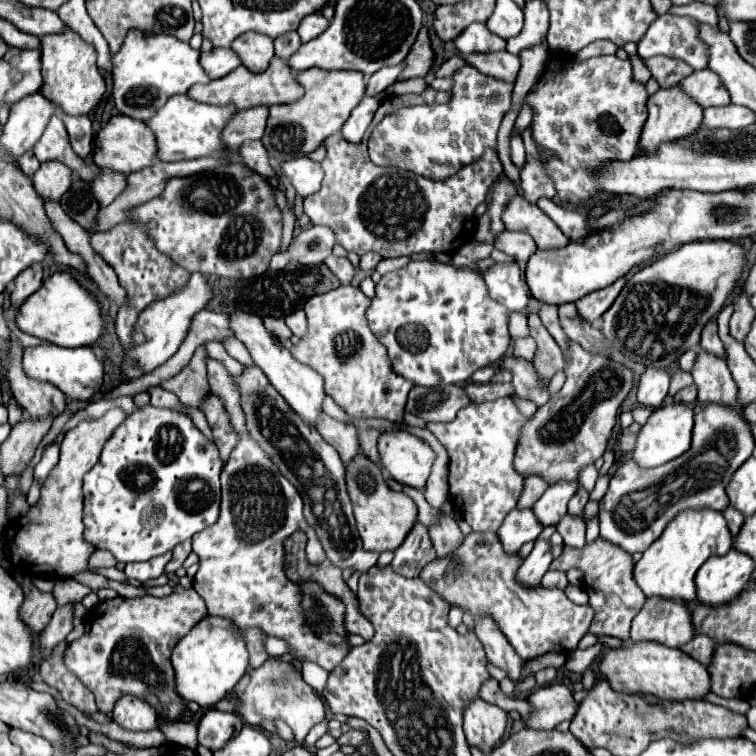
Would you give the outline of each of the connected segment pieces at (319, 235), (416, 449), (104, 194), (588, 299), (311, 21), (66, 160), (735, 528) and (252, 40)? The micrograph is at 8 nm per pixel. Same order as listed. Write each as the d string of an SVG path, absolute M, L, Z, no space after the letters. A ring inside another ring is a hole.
M310 226L308 230L300 232L292 240L292 244L288 246L288 250L284 254L278 252L272 258L270 268L280 270L288 262L300 262L300 264L308 264L308 266L320 264L332 254L334 244L336 244L336 236L334 236L332 228L328 228L328 226Z
M388 432L378 438L382 468L404 486L422 490L434 464L434 450L410 432Z
M106 170L100 178L96 178L92 182L92 192L94 192L94 198L98 200L100 206L108 206L124 190L124 186L126 186L126 176L124 174Z
M618 278L614 284L602 288L602 290L596 290L596 292L590 292L588 296L580 298L576 302L576 308L578 308L578 314L588 320L588 322L596 322L600 320L600 316L612 306L612 302L616 300L616 296L620 294L620 290L624 288L626 284L626 278Z
M314 12L314 14L308 14L302 18L302 22L298 26L298 34L300 34L302 42L310 42L316 36L320 36L328 28L328 24L330 22L320 12Z
M58 116L50 118L42 138L34 146L34 154L40 162L60 160L62 164L66 164L74 174L78 174L86 182L92 182L96 176L100 176L104 172L100 166L92 164L90 160L80 158L72 150L70 142L68 142L68 132L66 132L66 128Z
M728 506L722 514L724 514L726 522L728 522L728 530L732 532L732 536L736 536L736 534L740 532L740 526L742 526L742 522L744 522L744 516L742 516L736 508L732 508L732 506Z
M246 32L232 42L232 50L248 70L264 72L274 56L274 40L264 34Z

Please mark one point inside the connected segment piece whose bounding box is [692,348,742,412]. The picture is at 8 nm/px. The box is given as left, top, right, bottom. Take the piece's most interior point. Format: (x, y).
(711, 375)

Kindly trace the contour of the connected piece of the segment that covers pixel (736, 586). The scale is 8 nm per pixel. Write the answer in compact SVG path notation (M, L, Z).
M738 550L708 558L696 574L698 600L712 606L734 600L752 582L752 572L754 560Z

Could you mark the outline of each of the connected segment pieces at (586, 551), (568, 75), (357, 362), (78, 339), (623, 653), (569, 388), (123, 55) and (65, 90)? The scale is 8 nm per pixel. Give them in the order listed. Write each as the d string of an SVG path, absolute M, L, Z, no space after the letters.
M598 536L594 542L586 542L578 550L564 544L562 554L558 558L554 558L554 562L550 564L550 570L570 570L570 568L584 572L582 588L586 590L586 594L590 598L588 604L596 612L590 632L594 632L598 636L616 636L616 638L628 640L630 622L642 610L642 606L646 602L644 592L638 588L638 584L634 582L634 576L632 576L632 568L634 568L632 556L628 552L620 550L620 546L614 546L612 542Z
M572 56L558 58L562 68L534 86L526 96L526 102L534 106L532 134L538 150L552 150L562 162L556 164L552 160L546 166L558 196L578 202L600 192L596 188L594 172L598 172L604 162L628 160L638 154L640 134L648 118L648 92L642 82L634 80L628 58L598 56L582 64L576 64Z
M338 286L336 290L312 296L304 304L308 330L290 352L298 362L310 366L324 378L326 394L332 396L348 416L400 422L412 384L406 378L396 376L388 362L388 352L376 342L372 330L368 330L364 318L368 302L370 298L354 286Z
M56 272L42 282L40 290L18 306L16 326L36 338L44 338L56 346L78 348L96 342L102 334L100 304L66 272Z
M656 642L628 644L620 650L606 650L600 660L598 672L610 682L616 692L624 694L652 694L670 702L704 700L710 692L710 674L704 664L690 658L678 648L660 646Z
M572 344L570 366L566 366L566 382L560 392L536 410L528 424L520 430L514 468L524 476L540 476L550 486L556 482L576 482L578 474L594 464L606 450L606 442L616 424L622 400L632 388L634 374L606 358L590 354L580 344Z
M138 28L128 30L122 48L112 58L112 96L116 108L134 120L146 120L160 106L164 106L170 96L186 94L192 84L208 84L210 78L204 74L198 56L198 50L194 50L188 42L178 40L176 36L150 34Z
M68 28L62 34L50 34L40 38L40 52L42 52L44 96L54 100L70 116L88 114L106 92L106 82L96 66L94 46Z

